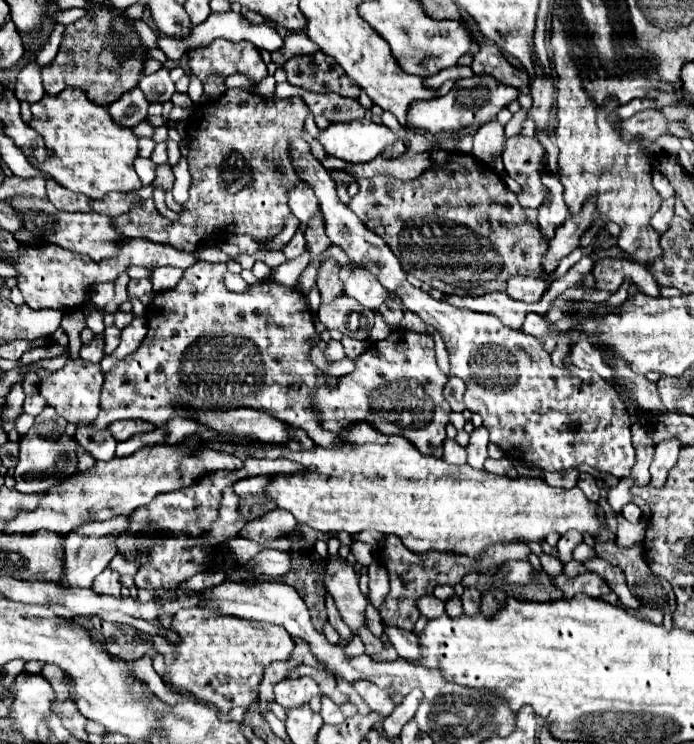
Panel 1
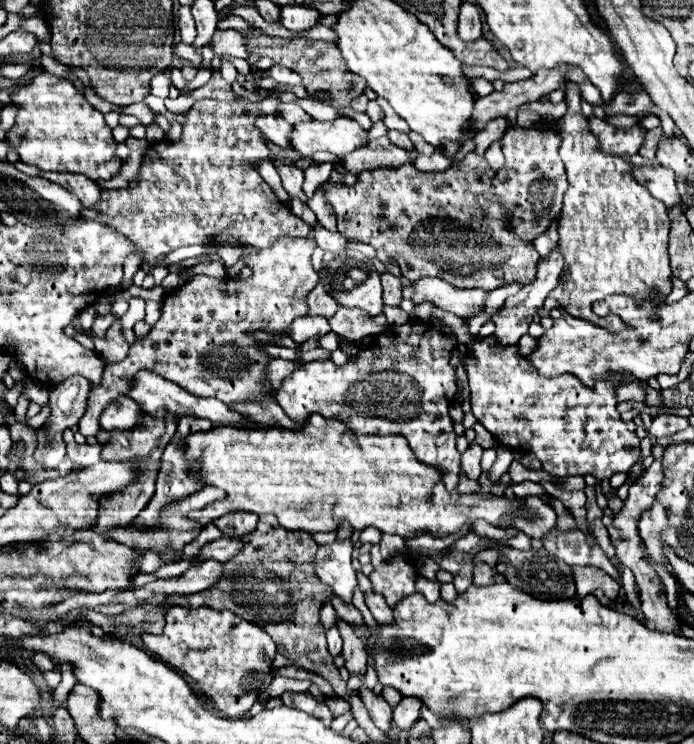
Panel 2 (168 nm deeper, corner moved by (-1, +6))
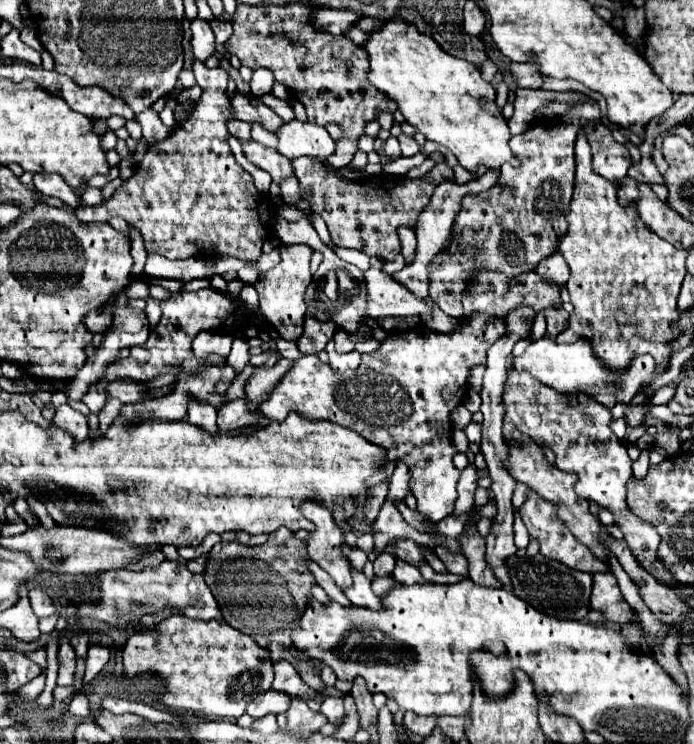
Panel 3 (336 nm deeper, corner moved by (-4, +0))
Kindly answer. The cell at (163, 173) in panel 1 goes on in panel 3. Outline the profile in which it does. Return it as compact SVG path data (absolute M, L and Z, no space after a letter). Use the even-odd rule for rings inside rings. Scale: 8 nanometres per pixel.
M193 58L193 74L203 94L195 106L195 112L179 124L167 140L151 144L145 158L135 166L135 174L123 182L115 194L101 202L99 206L83 206L75 210L81 222L109 222L111 218L123 218L137 232L141 232L147 254L161 254L165 258L189 258L201 254L235 256L241 260L257 260L261 256L261 246L271 238L271 224L275 222L275 208L271 208L269 196L261 194L249 172L245 172L231 148L229 148L229 128L227 122L233 120L233 108L225 96L227 72L223 68L205 68L201 60Z

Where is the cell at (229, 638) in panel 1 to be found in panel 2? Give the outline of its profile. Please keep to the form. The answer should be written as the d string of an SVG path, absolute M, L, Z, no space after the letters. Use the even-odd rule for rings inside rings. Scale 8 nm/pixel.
M172 606L166 614L166 626L160 636L142 632L144 648L158 658L170 660L170 666L200 684L200 696L212 702L212 708L228 718L242 718L254 704L256 696L272 676L272 660L276 654L274 640L260 626L236 618L230 610L182 608Z

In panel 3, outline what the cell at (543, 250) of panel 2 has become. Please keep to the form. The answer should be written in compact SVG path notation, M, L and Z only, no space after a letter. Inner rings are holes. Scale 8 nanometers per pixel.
M555 252L555 254L551 254L549 258L541 260L535 270L539 270L539 272L543 274L543 278L553 280L553 282L557 282L557 284L561 284L561 286L563 286L563 284L567 282L567 278L569 278L567 262L565 262L565 258L563 258L559 252Z

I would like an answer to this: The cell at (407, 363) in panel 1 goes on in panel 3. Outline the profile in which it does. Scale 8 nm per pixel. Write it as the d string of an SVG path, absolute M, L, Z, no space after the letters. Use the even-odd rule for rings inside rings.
M473 314L463 320L463 326L449 334L439 334L433 330L411 330L413 334L421 336L421 340L407 340L401 334L389 334L387 340L379 344L379 348L373 354L365 354L363 362L363 378L357 374L353 378L339 378L329 364L321 362L315 354L301 356L295 360L293 368L281 378L281 382L275 386L275 390L269 394L269 398L259 406L259 410L275 422L281 422L287 418L289 412L305 414L307 418L319 418L319 420L331 420L345 428L357 430L363 434L365 440L371 444L383 446L389 452L395 452L395 458L389 460L403 460L409 468L415 468L415 480L411 482L411 492L417 498L417 510L427 516L433 522L443 520L449 516L455 508L457 500L457 480L459 480L459 468L453 464L455 446L451 442L451 412L457 408L465 394L467 394L467 376L469 368L483 364L489 346L493 346L503 334L505 324L499 318L485 316L485 314Z

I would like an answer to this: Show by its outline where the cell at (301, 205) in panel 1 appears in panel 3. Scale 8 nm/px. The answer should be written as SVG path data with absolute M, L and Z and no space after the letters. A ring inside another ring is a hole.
M243 142L243 152L245 156L257 166L257 168L263 168L265 172L271 174L271 188L269 192L277 198L277 190L281 186L281 182L289 176L293 176L293 166L291 166L291 160L287 160L283 154L279 154L277 150L273 148L265 148L257 142Z

